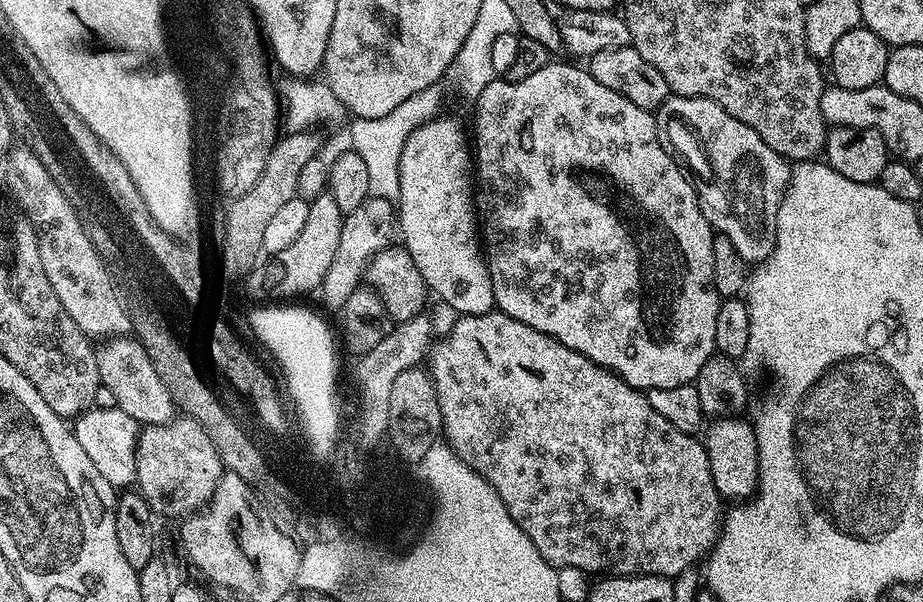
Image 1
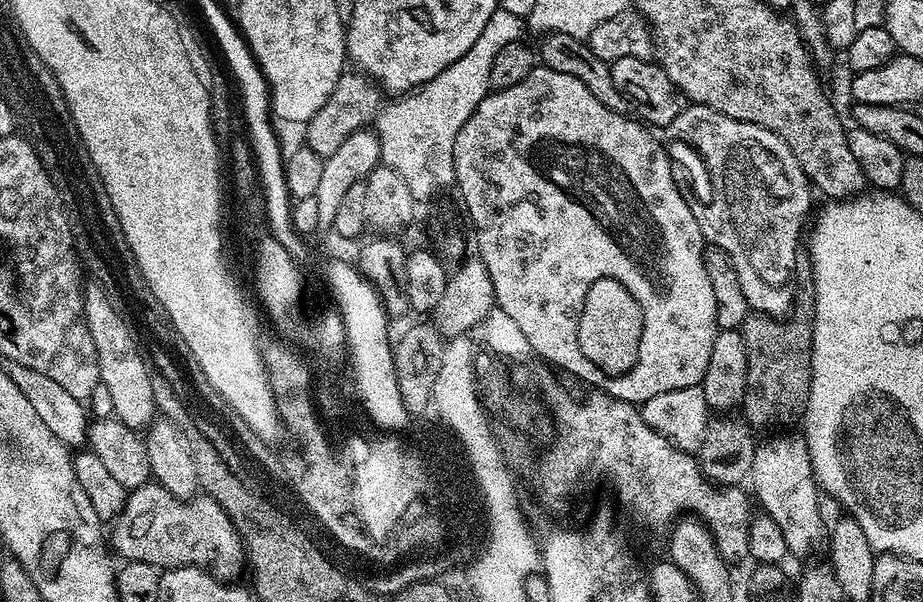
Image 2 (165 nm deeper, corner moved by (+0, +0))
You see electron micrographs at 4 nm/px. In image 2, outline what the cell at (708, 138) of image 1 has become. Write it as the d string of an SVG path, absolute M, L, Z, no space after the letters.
M689 103L684 107L678 118L668 124L666 135L672 139L666 144L668 155L679 171L681 168L686 175L692 176L700 168L700 185L696 188L696 196L688 196L688 205L692 207L694 218L698 218L705 241L711 247L726 250L730 262L734 262L749 309L772 317L787 317L793 310L796 254L793 245L797 231L806 228L804 219L808 211L809 216L813 211L814 197L814 189L802 166L798 166L798 158L794 158L794 154L790 154L790 146L770 130L735 120L701 104Z

